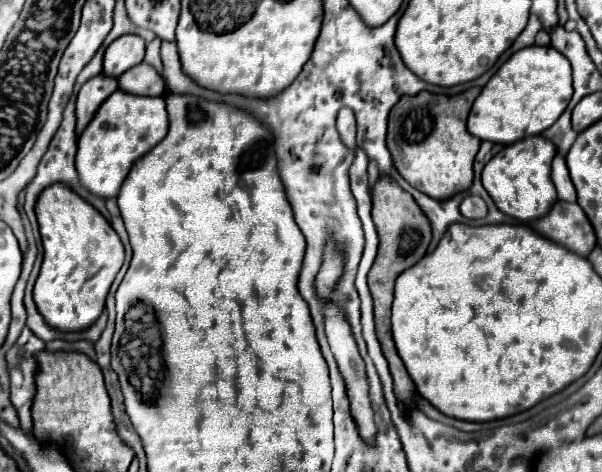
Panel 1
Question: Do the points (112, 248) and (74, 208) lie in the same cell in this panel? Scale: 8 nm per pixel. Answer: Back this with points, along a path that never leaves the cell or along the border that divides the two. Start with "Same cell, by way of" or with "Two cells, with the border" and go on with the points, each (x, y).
Same cell, by way of (94, 232)

